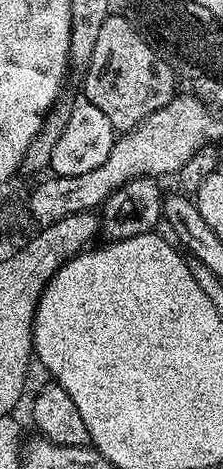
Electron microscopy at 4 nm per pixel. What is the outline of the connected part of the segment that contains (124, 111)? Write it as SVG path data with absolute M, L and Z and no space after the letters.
M106 19L98 30L98 40L94 42L94 55L90 55L88 68L83 70L83 96L106 119L110 119L112 128L117 131L133 129L142 123L154 111L166 107L177 96L178 78L171 67L153 53L148 41L140 31L125 20Z

